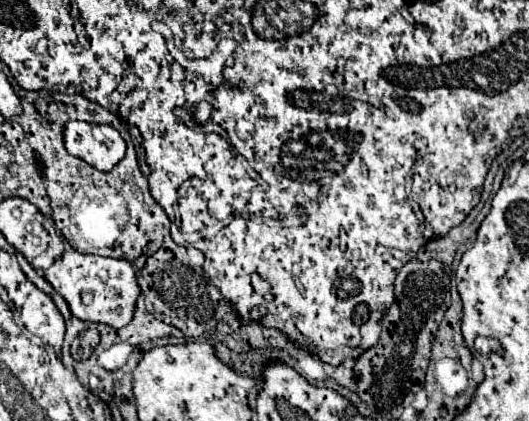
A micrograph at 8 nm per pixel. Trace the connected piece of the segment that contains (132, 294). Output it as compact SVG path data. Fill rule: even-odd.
M66 245L64 255L50 269L44 271L44 279L66 299L72 315L82 321L106 323L110 327L120 329L128 325L134 317L140 287L136 281L136 269L128 259L78 255L78 251ZM80 296L82 301L80 301Z

